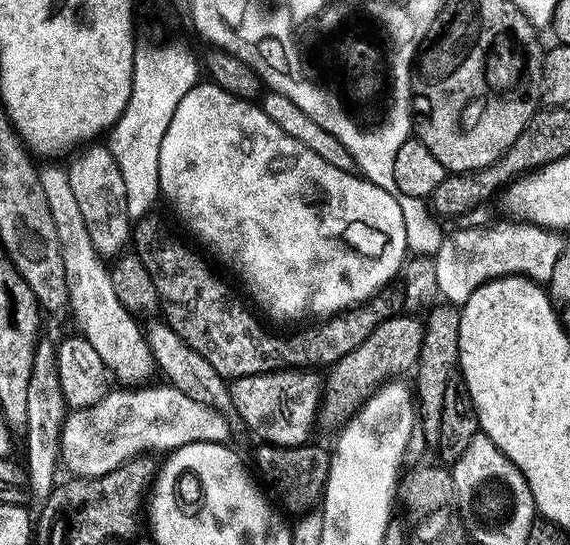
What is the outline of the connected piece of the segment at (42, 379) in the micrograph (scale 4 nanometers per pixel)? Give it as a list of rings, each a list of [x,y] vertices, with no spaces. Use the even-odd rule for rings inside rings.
[[[42,338],[35,350],[32,366],[32,376],[28,387],[27,399],[27,432],[24,437],[26,443],[26,486],[30,488],[31,505],[36,508],[43,507],[48,498],[54,493],[56,487],[56,466],[60,464],[60,432],[66,417],[66,402],[63,398],[59,376],[56,372],[57,347],[54,342]]]

